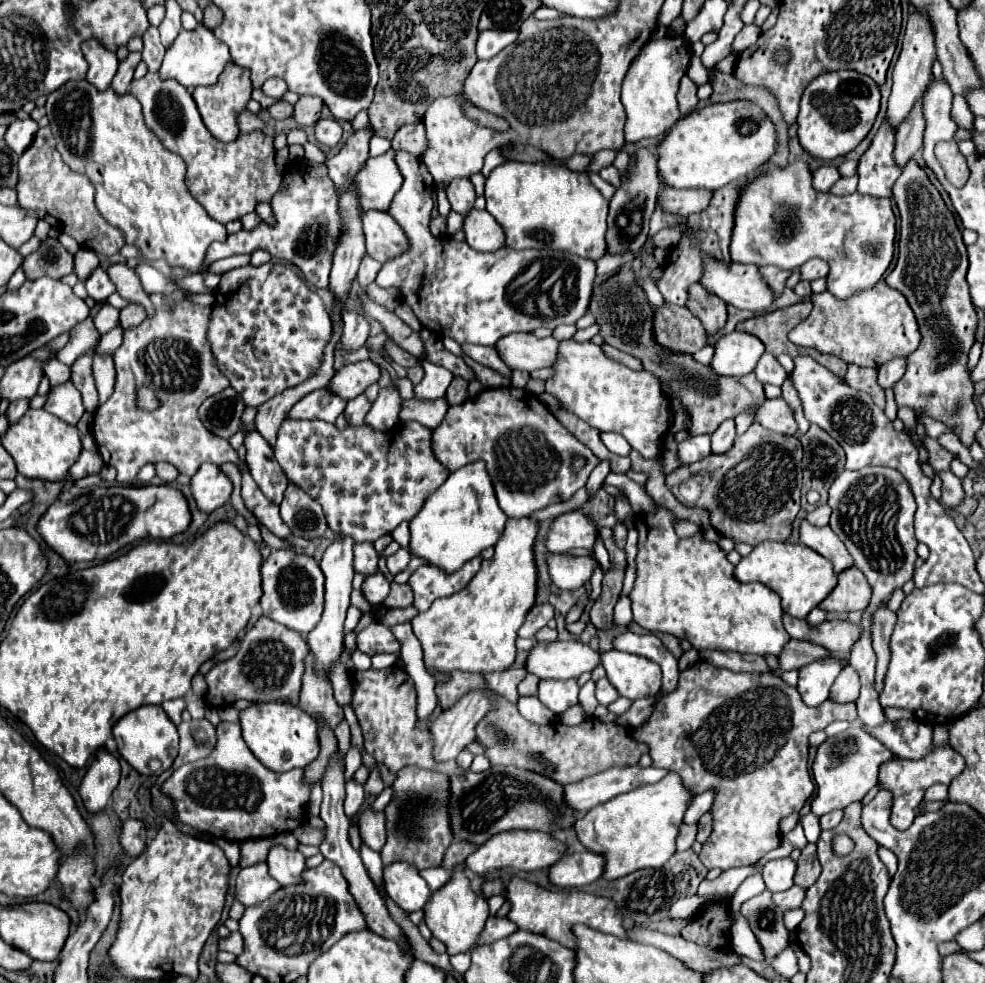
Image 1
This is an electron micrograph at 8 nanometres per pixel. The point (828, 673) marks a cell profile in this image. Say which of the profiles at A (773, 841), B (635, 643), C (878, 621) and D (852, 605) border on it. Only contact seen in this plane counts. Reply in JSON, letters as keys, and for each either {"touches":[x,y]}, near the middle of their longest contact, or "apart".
{"A":{"touches":[804,701]},"B":"apart","C":"apart","D":"apart"}

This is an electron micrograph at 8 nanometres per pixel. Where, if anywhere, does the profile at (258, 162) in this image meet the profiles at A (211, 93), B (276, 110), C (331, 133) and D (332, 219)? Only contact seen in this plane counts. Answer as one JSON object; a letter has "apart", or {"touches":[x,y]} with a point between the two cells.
{"A":{"touches":[206,126]},"B":"apart","C":"apart","D":{"touches":[276,192]}}

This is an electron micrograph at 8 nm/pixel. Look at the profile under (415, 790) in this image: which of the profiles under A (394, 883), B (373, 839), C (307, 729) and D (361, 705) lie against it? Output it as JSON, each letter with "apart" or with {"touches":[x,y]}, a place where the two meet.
{"A":{"touches":[403,861]},"B":{"touches":[385,830]},"C":"apart","D":{"touches":[425,768]}}

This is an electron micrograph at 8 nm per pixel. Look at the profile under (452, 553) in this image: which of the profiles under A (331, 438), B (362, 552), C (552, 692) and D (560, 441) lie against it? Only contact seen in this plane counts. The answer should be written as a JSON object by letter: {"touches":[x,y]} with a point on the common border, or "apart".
{"A":{"touches":[430,495]},"B":"apart","C":"apart","D":{"touches":[490,479]}}

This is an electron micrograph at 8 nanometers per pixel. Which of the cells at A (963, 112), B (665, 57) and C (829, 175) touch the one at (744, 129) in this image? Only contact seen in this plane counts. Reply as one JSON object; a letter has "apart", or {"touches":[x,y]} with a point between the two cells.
{"A":"apart","B":{"touches":[675,121]},"C":"apart"}

